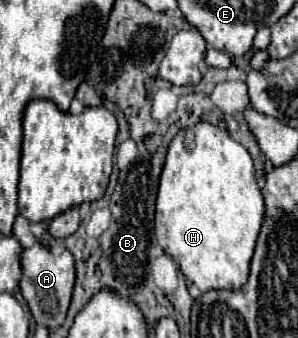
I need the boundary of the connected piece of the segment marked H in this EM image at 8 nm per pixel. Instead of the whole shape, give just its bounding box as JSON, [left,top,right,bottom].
[155,121,265,291]

